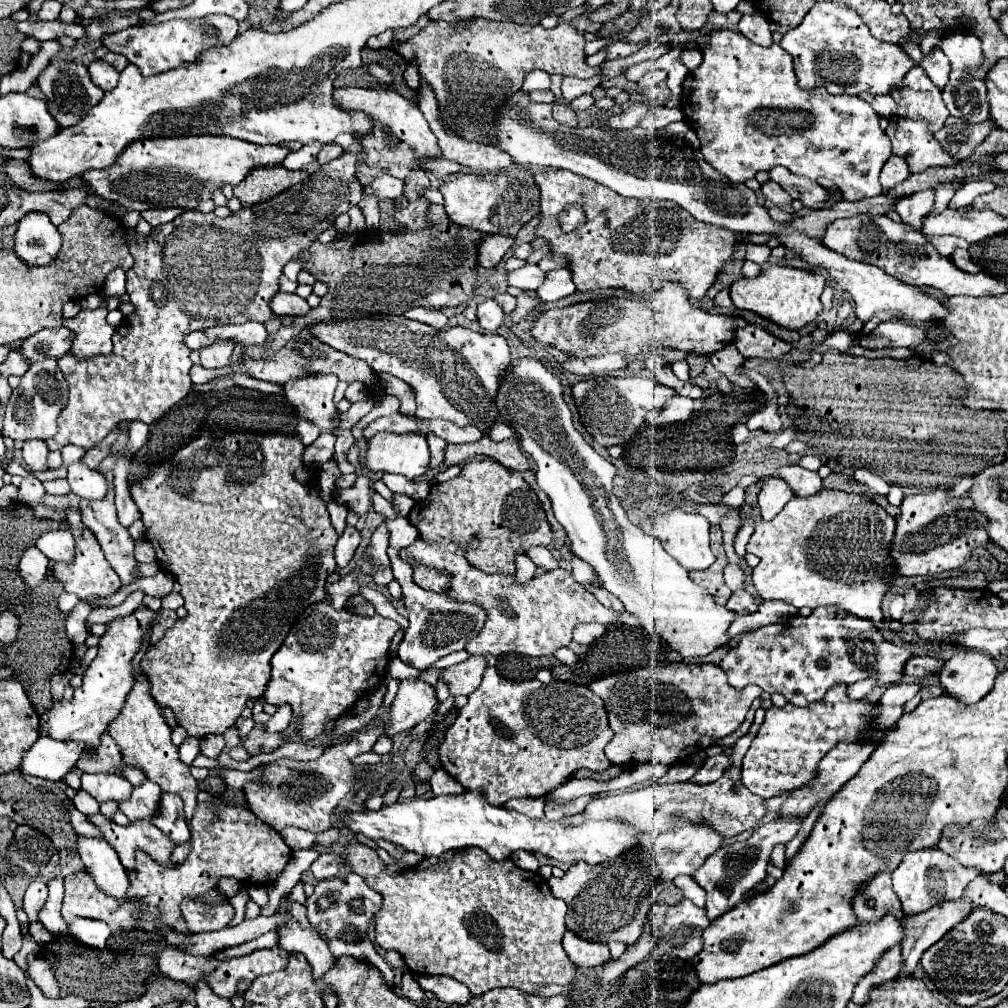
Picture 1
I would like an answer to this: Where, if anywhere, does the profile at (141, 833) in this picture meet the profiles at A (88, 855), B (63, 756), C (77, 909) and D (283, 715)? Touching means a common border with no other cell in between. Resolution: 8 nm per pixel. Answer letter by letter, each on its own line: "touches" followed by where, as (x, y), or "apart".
A: touches (117, 854)
B: apart
C: touches (151, 857)
D: apart

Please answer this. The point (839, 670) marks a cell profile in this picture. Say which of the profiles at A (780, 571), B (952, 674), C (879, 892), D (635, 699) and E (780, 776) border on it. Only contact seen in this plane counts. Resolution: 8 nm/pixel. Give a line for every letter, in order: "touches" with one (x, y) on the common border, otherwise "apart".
A: touches (848, 613)
B: apart
C: apart
D: touches (736, 687)
E: touches (820, 699)

